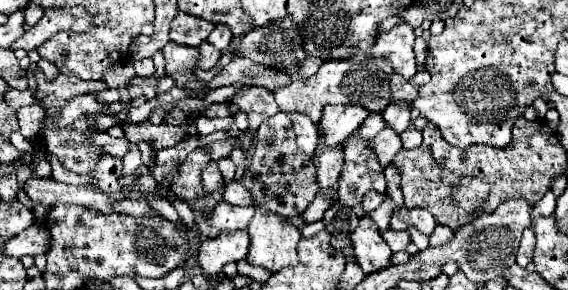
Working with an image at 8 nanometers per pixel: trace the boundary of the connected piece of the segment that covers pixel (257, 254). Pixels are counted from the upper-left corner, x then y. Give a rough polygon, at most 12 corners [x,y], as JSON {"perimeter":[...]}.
{"perimeter":[[256,208],[248,264],[278,272],[298,264],[300,230]]}

